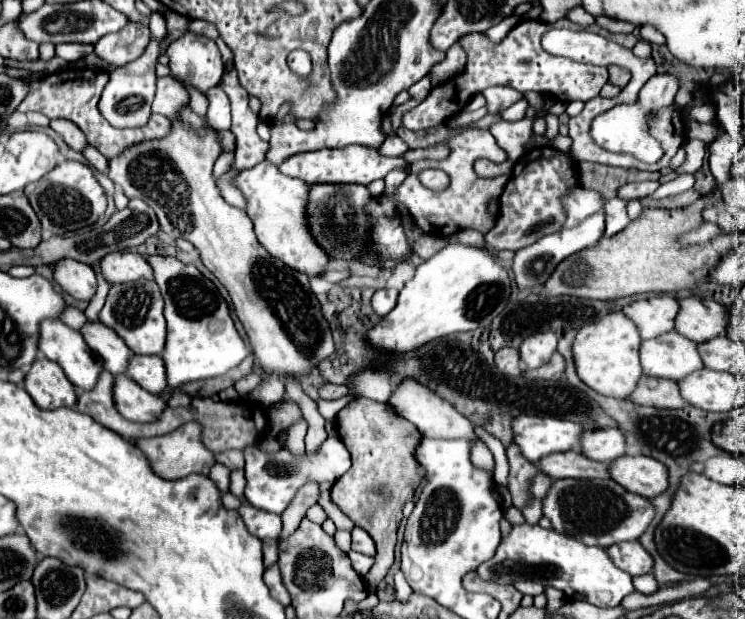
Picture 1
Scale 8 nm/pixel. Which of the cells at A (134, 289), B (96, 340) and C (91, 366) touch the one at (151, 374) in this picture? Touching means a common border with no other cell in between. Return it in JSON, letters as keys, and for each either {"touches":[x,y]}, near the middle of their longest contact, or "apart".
{"A":{"touches":[147,355]},"B":{"touches":[129,364]},"C":"apart"}

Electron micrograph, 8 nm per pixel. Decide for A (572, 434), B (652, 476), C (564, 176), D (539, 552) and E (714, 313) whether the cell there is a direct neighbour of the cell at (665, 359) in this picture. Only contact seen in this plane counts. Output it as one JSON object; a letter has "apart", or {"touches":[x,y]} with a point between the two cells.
{"A":"apart","B":"apart","C":"apart","D":"apart","E":{"touches":[686,337]}}

